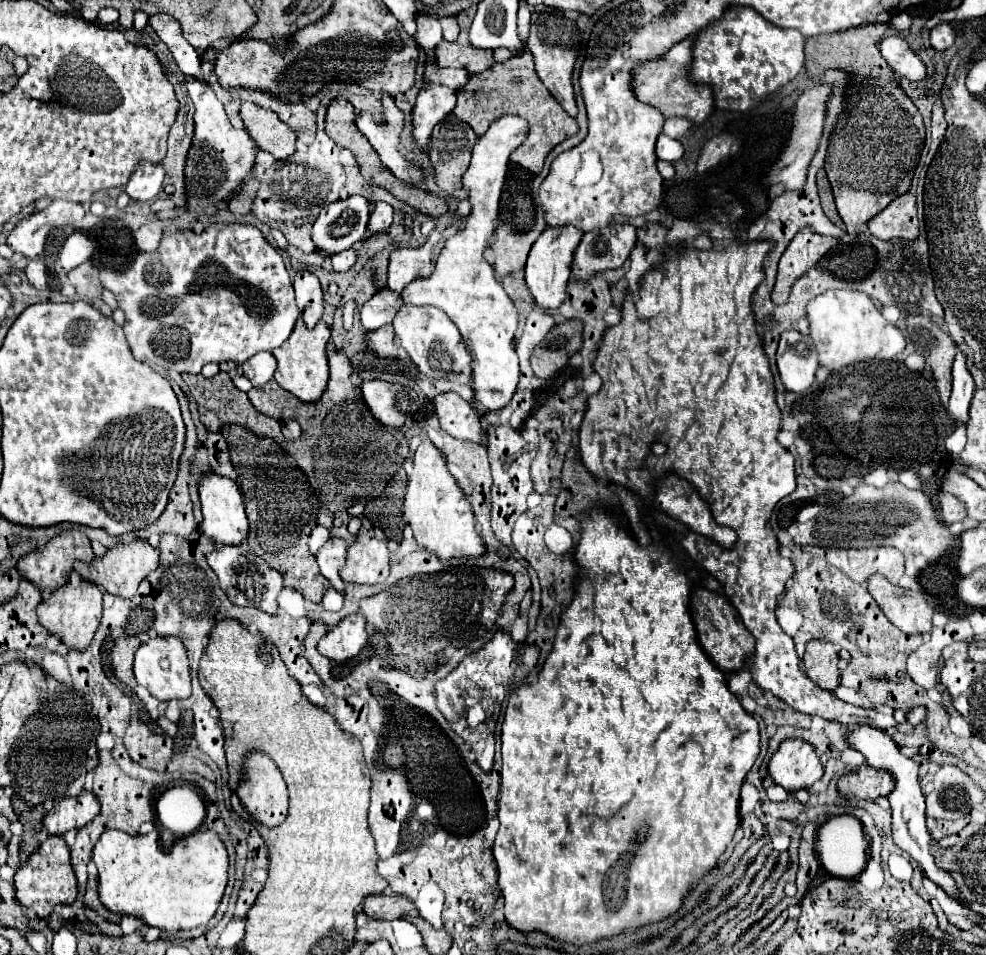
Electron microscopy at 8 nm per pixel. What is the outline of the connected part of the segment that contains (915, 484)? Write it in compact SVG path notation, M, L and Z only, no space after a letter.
M901 470L898 475L899 482L911 490L920 490L921 481L912 470Z

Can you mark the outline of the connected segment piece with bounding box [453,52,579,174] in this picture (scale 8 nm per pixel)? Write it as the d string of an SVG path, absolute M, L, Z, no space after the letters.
M523 52L521 56L509 58L503 64L493 64L489 70L485 70L481 74L473 74L469 84L465 84L463 88L457 90L457 106L455 106L453 112L461 120L469 122L469 126L479 136L489 128L489 122L493 122L493 118L497 114L521 114L523 118L527 118L529 124L531 124L529 136L527 136L527 140L523 142L521 148L513 150L511 162L527 168L533 174L539 174L543 170L543 162L545 162L547 154L557 144L567 140L571 136L571 132L573 134L579 132L579 126L577 126L575 118L571 118L557 104L557 100L553 100L549 90L537 78L533 58L531 58L529 52Z

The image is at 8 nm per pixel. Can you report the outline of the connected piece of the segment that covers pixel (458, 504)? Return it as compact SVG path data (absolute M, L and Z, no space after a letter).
M423 440L417 448L413 468L415 472L409 478L405 496L405 518L413 528L415 540L441 560L485 554L485 542L475 528L471 504L457 486L455 478L449 474L443 454L433 446L431 440Z

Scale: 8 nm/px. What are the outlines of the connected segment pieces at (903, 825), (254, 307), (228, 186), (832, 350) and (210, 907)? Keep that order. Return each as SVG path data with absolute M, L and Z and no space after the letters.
M863 724L855 732L851 732L847 740L849 740L851 748L859 750L867 758L869 766L873 766L877 770L885 770L895 778L895 790L887 796L891 802L891 810L893 810L893 840L895 840L895 844L901 850L905 850L911 858L917 860L917 864L921 866L925 876L929 876L939 888L943 888L947 894L953 896L957 892L953 878L945 870L939 870L933 862L931 836L929 836L927 826L925 826L925 796L921 792L919 778L917 778L917 762L903 756L899 752L899 746L893 742L891 736L883 734L881 730L873 728L873 726L867 726L867 724Z
M215 222L201 234L191 230L167 232L155 252L141 252L129 268L115 272L103 268L101 284L111 290L125 312L125 338L133 356L157 370L199 374L207 362L243 364L261 350L279 348L299 318L293 284L281 254L251 224Z
M187 78L187 90L195 104L195 134L185 162L185 212L173 218L177 222L177 228L185 228L201 216L215 216L219 202L227 202L243 188L259 150L257 142L249 136L247 130L233 128L223 110L223 104L217 100L209 84L195 78Z
M827 290L807 304L809 336L819 354L819 364L837 372L845 366L869 360L891 360L905 348L903 332L889 324L863 292Z
M107 830L93 846L91 862L99 872L99 900L109 912L135 916L163 932L207 924L223 898L229 870L225 844L211 830L197 830L183 838L159 830L137 836Z

